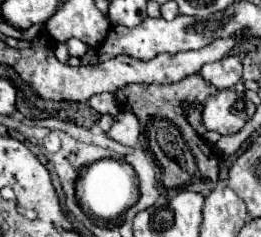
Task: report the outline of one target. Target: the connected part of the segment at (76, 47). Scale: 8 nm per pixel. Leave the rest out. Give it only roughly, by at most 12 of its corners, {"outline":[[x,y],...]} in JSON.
{"outline":[[76,38],[69,39],[66,45],[70,56],[83,57],[90,49]]}

